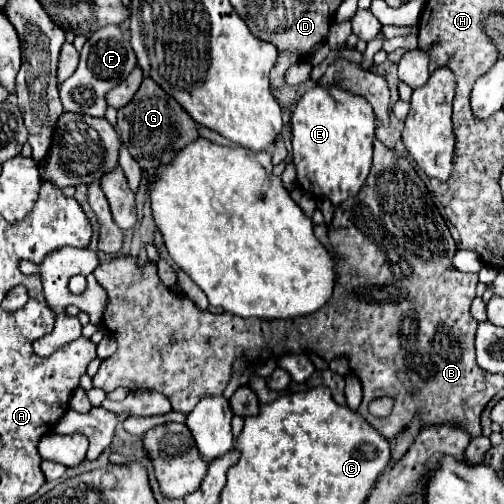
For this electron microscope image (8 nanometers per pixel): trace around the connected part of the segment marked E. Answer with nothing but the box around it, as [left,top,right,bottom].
[292,86,376,206]

